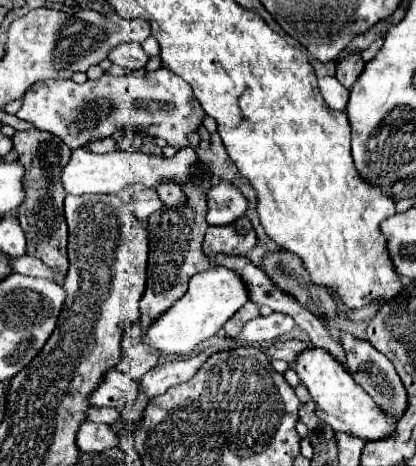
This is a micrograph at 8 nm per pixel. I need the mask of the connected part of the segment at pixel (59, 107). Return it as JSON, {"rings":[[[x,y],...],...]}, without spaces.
{"rings":[[[164,66],[146,74],[144,78],[136,78],[132,74],[126,76],[110,76],[104,74],[100,80],[86,80],[84,84],[76,84],[74,80],[46,80],[34,84],[26,96],[24,104],[16,114],[20,120],[32,122],[38,130],[50,130],[52,134],[60,136],[72,150],[86,146],[92,138],[106,138],[112,136],[120,128],[134,128],[136,132],[146,132],[154,138],[164,138],[174,148],[186,148],[188,146],[188,134],[196,132],[202,124],[204,110],[198,106],[190,84],[178,78],[172,70],[166,70]]]}

